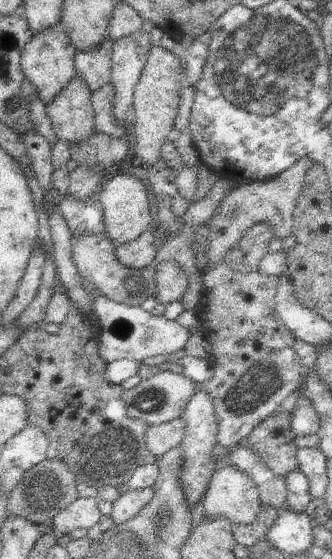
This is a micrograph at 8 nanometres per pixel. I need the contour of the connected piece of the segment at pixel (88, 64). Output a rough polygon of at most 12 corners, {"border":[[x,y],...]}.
{"border":[[114,42],[76,54],[75,70],[92,92],[111,80]]}

